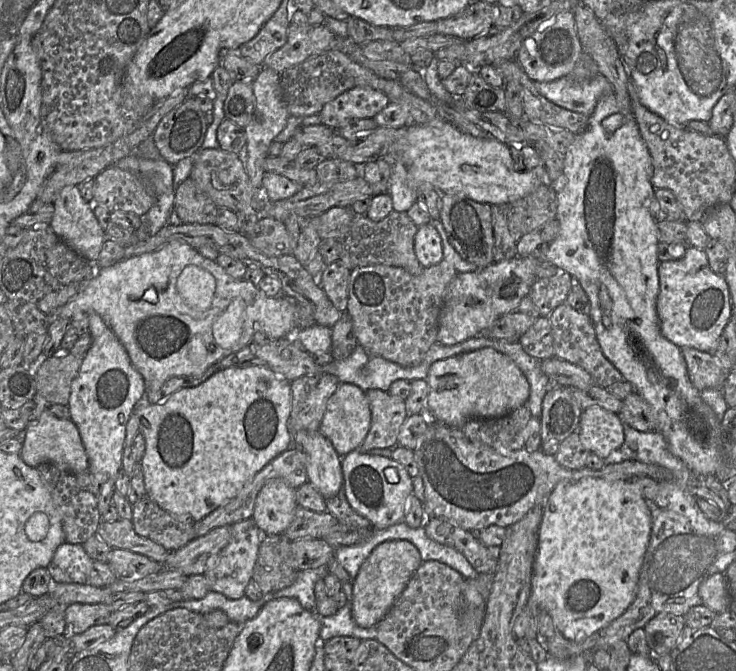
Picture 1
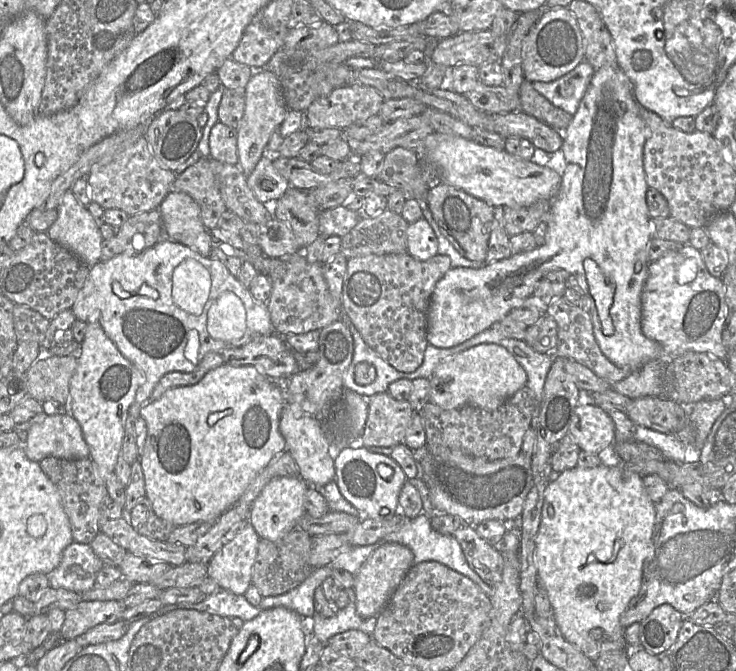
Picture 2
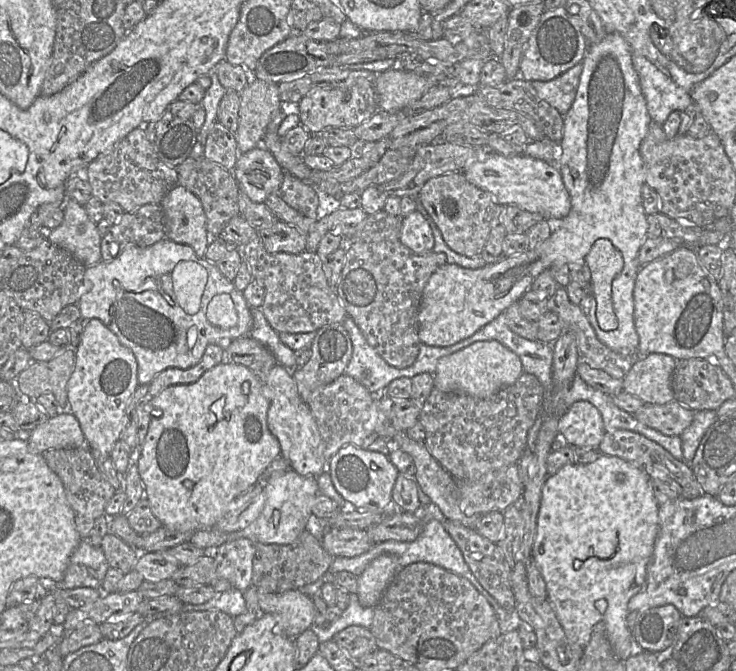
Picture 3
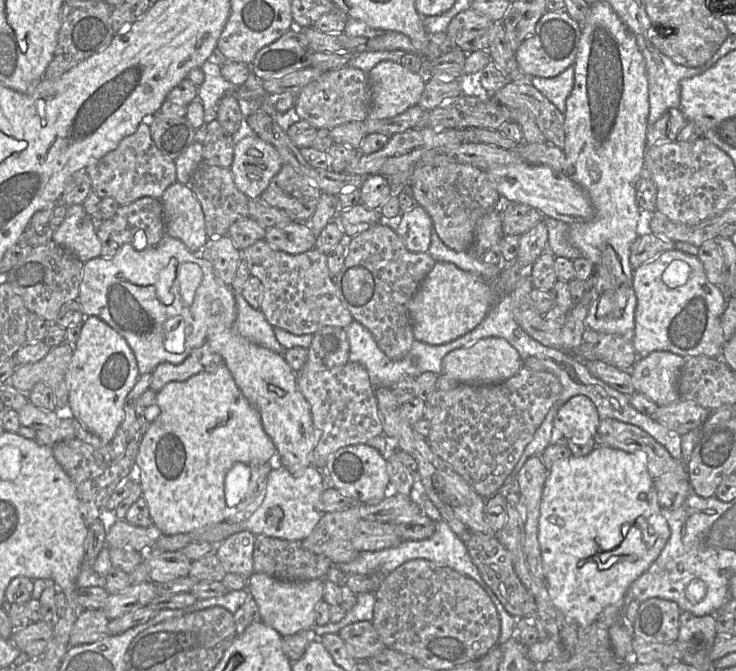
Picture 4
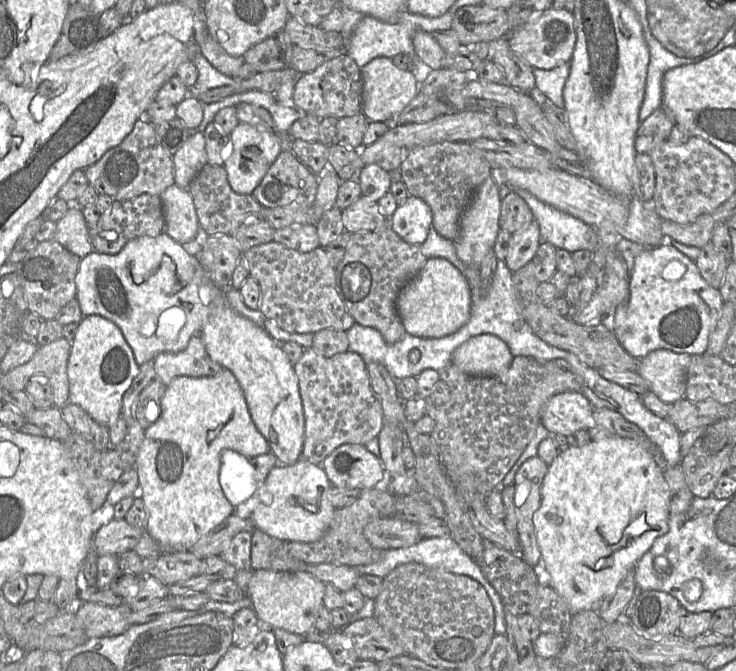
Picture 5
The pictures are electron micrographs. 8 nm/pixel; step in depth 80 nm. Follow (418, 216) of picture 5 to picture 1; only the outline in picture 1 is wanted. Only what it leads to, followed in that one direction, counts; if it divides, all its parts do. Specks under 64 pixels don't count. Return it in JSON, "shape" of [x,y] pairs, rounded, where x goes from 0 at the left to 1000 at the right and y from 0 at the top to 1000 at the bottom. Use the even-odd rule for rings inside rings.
{"shape":[[[587,334],[568,338],[563,355],[563,373],[575,399],[594,395],[602,387],[599,353]]]}

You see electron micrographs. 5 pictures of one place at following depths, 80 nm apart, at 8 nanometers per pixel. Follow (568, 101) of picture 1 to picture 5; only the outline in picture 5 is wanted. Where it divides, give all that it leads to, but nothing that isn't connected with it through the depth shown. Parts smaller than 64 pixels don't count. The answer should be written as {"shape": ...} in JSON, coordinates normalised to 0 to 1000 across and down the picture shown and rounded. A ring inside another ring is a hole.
{"shape":[[[774,92],[758,97],[749,104],[724,103],[728,133],[762,162],[768,161],[765,133],[773,109]]]}

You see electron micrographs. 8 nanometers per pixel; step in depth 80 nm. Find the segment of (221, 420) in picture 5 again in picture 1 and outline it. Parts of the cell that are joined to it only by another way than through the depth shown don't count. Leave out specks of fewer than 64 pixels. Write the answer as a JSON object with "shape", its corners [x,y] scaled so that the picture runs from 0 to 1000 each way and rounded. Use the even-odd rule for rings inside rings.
{"shape":[[[357,544],[311,547],[266,577],[234,586],[220,599],[186,602],[182,614],[197,653],[192,692],[200,739],[232,768],[265,778],[319,742],[356,697],[397,666],[394,569]]]}

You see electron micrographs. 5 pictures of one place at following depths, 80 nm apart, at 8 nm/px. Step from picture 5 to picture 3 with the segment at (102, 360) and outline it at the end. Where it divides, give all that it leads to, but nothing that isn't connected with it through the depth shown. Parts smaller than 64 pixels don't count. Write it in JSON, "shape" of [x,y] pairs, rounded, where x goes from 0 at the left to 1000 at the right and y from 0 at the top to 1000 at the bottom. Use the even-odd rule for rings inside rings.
{"shape":[[[135,475],[114,478],[111,504],[103,517],[102,548],[91,572],[92,598],[125,677],[149,681],[168,639],[171,607],[189,575],[188,541],[181,525]]]}

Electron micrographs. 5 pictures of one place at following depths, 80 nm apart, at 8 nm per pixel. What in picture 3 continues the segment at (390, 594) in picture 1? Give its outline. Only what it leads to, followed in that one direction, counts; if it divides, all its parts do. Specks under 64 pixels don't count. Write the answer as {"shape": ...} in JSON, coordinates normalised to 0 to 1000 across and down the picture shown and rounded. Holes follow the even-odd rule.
{"shape":[[[529,826],[516,827],[501,839],[486,860],[485,890],[490,903],[511,905],[541,849],[538,830]]]}

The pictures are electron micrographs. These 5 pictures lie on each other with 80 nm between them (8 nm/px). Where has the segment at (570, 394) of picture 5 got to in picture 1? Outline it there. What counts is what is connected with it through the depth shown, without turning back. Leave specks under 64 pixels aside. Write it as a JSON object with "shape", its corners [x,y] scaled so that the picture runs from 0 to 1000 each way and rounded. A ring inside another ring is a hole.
{"shape":[[[806,604],[792,611],[784,642],[789,660],[803,675],[823,684],[848,660],[848,635],[841,617]]]}

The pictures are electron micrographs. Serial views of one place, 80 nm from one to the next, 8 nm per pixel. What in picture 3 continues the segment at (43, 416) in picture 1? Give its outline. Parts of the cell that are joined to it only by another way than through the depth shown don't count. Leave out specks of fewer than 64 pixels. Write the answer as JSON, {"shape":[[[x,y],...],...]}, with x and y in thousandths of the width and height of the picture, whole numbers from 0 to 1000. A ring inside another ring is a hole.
{"shape":[[[82,615],[42,642],[38,656],[43,675],[82,668],[109,668],[117,665],[117,654],[103,621],[98,615]]]}

